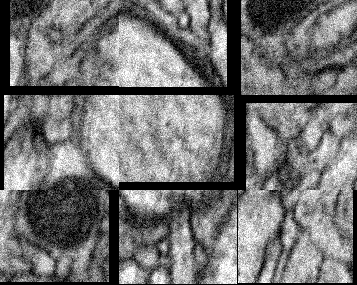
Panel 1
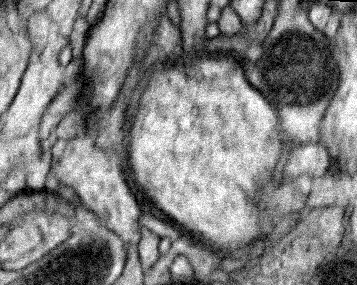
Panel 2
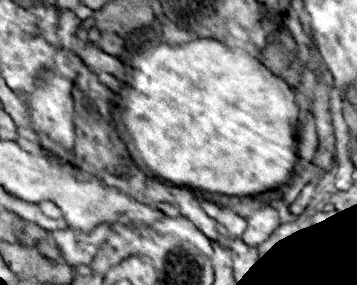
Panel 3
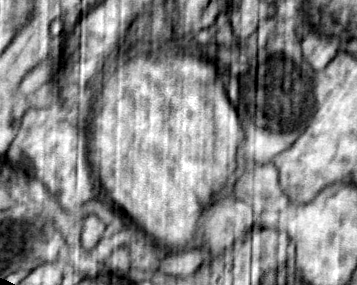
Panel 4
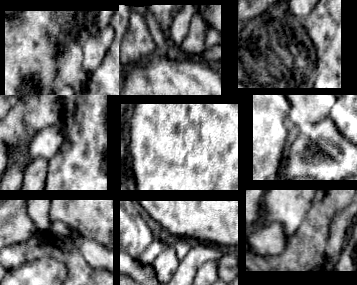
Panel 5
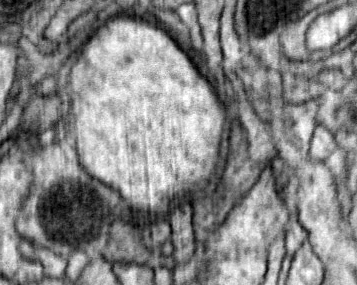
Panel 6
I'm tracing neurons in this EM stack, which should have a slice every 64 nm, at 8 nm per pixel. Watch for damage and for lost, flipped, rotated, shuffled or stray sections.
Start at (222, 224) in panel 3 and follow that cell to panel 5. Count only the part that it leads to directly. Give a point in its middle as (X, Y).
(206, 275)

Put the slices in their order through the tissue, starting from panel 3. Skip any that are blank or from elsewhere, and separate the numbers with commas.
3, 6, 1, 2, 4, 5

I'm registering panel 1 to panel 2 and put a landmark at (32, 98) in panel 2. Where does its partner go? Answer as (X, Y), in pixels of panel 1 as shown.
(340, 175)

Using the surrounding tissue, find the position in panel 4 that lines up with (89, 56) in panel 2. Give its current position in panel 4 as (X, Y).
(79, 33)

